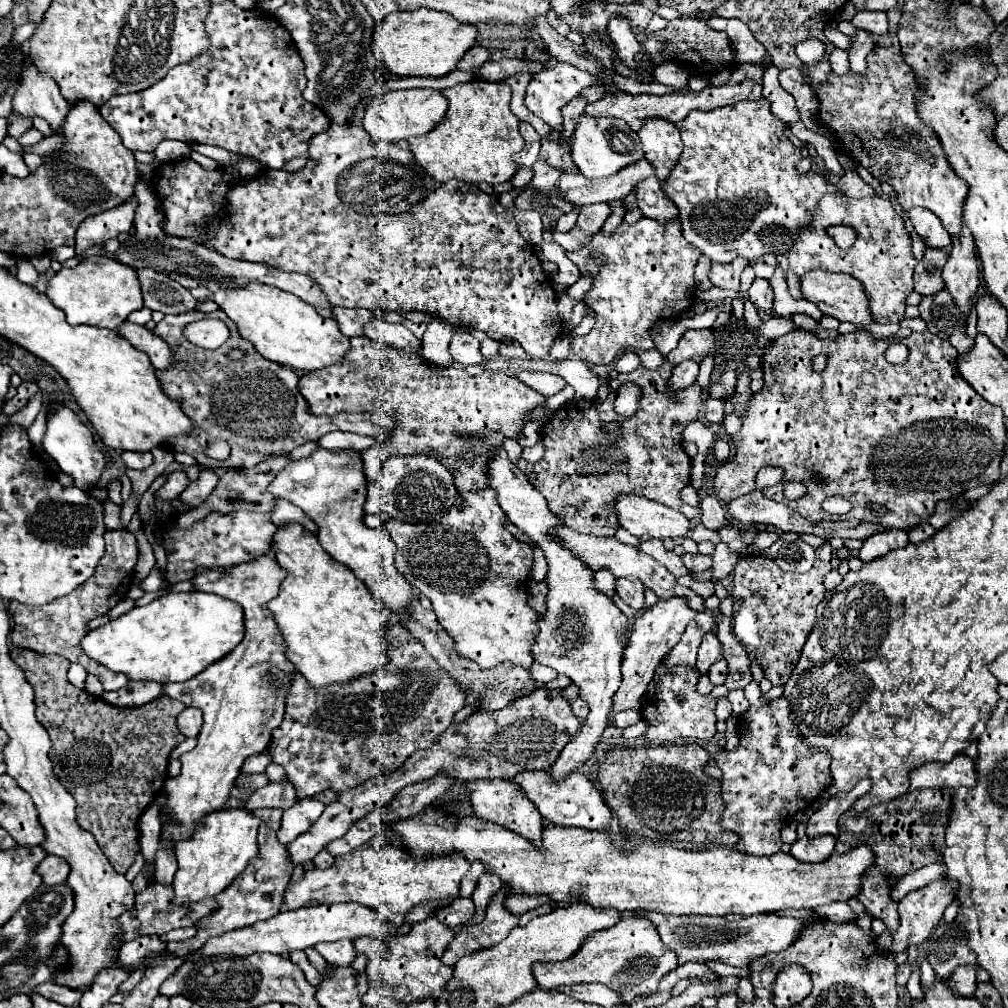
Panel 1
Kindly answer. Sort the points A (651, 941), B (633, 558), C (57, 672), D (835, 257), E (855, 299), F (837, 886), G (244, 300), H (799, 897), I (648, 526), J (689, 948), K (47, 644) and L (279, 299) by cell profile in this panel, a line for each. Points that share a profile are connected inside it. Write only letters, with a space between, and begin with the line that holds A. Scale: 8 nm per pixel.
A
B
C
D
E
F H
G L
I
J
K

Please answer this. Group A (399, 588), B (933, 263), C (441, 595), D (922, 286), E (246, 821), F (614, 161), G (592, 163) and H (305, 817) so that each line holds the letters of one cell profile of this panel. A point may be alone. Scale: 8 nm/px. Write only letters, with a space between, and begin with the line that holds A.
A
B D
C
E
F G
H

